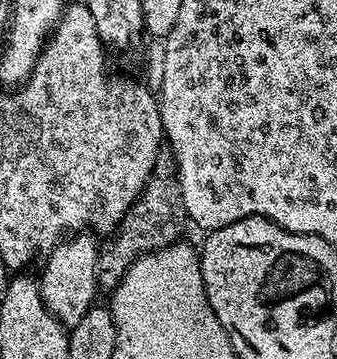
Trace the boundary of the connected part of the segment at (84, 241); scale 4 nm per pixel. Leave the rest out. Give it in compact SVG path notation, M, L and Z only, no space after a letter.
M78 233L55 245L47 254L42 277L38 279L43 303L68 329L82 321L82 317L94 305L95 295L98 295L96 269L99 244L93 238L93 234Z

